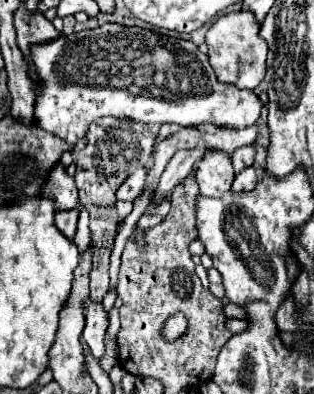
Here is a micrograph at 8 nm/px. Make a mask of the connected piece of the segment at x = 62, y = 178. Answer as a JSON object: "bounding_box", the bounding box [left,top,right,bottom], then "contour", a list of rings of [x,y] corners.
{"bounding_box":[41,162,79,210],"contour":[[[57,162],[57,164],[49,170],[47,180],[45,180],[41,192],[49,192],[47,196],[55,198],[57,210],[79,208],[79,198],[77,198],[75,180],[65,172],[65,168],[61,166],[61,162]]]}

